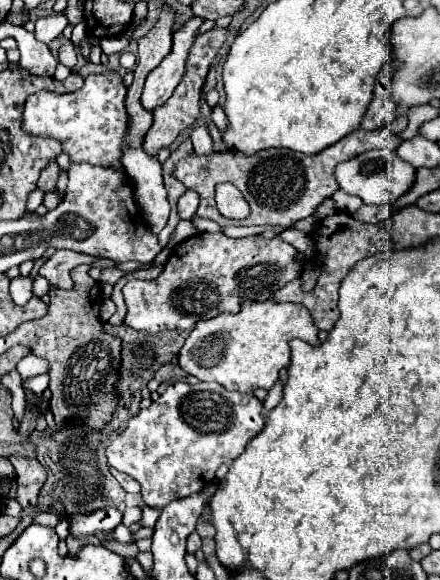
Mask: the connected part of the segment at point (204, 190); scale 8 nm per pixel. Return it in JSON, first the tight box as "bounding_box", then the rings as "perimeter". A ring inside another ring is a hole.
{"bounding_box":[174,127,400,227],"perimeter":[[[388,127],[376,129],[376,131],[354,131],[346,135],[336,145],[324,149],[318,155],[302,155],[294,153],[290,149],[268,149],[260,151],[256,155],[244,157],[242,153],[228,151],[228,153],[208,153],[208,155],[196,155],[190,153],[188,157],[180,159],[176,163],[174,175],[188,188],[200,193],[200,207],[194,213],[194,217],[210,219],[220,225],[278,225],[278,227],[292,227],[296,221],[310,217],[316,207],[326,199],[332,197],[338,191],[338,183],[334,181],[334,167],[342,161],[348,161],[360,153],[372,151],[372,149],[396,149],[400,145],[400,137],[396,137]],[[218,183],[232,183],[242,193],[248,195],[250,203],[250,217],[244,221],[226,219],[220,215],[214,203],[214,187]]]}

